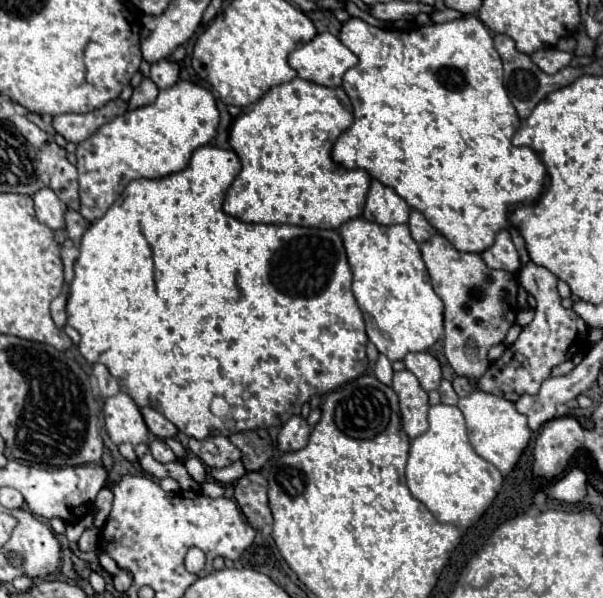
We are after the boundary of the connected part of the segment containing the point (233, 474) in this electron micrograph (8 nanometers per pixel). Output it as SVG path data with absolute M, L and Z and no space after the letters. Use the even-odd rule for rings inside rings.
M236 461L234 465L228 465L228 467L222 467L221 469L210 469L212 479L218 481L218 483L232 483L232 481L240 479L244 473L246 473L246 471L244 471L244 465L242 465L240 461Z

